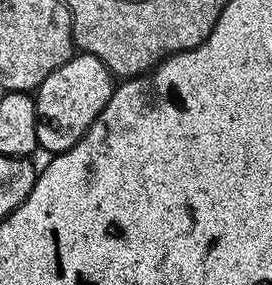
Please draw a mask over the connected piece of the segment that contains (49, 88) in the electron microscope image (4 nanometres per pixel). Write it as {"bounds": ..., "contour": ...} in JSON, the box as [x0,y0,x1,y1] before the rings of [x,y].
{"bounds":[35,52,115,154],"contour":[[[86,52],[74,54],[59,70],[47,74],[35,89],[37,101],[37,146],[43,153],[56,154],[71,150],[87,134],[89,127],[99,118],[103,106],[111,98],[115,87],[114,73],[97,56]]]}

